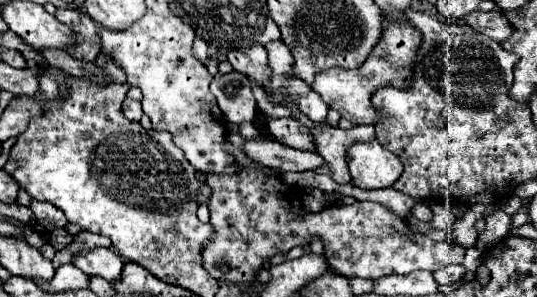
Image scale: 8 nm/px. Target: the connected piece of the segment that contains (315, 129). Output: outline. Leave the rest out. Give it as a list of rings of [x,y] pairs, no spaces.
[[[285,97],[283,99],[283,107],[291,109],[293,115],[305,125],[309,127],[313,139],[315,139],[315,147],[317,153],[329,163],[329,167],[333,169],[333,179],[337,183],[351,183],[351,175],[347,171],[347,149],[351,147],[351,143],[355,141],[373,141],[375,139],[375,129],[373,125],[357,125],[349,131],[339,129],[339,127],[331,127],[327,123],[311,123],[295,105],[293,97]]]

